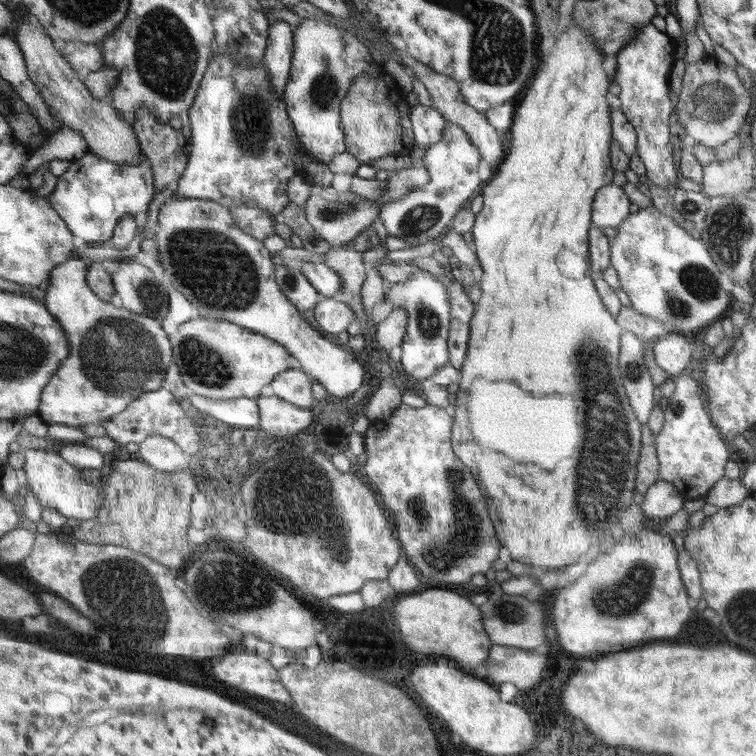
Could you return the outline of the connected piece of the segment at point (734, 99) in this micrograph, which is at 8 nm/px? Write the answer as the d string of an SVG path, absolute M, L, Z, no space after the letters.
M704 57L693 63L686 63L685 72L682 76L682 89L678 97L677 111L675 118L684 128L690 138L702 146L715 149L717 146L726 144L727 140L738 136L746 124L750 124L750 108L752 108L752 98L750 89L745 87L744 81L737 75L735 69L721 63L716 58Z

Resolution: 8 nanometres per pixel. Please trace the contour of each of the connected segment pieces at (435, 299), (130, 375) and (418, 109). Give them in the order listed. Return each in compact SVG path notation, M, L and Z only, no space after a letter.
M416 271L410 273L408 280L392 284L385 300L392 302L393 308L403 308L407 314L407 334L401 344L402 368L428 385L428 378L448 364L451 304L446 287L430 272Z
M74 255L71 260L60 263L58 268L54 267L54 272L50 273L49 287L46 289L45 296L42 298L42 303L49 309L51 313L56 317L59 324L65 332L66 338L69 341L69 354L66 360L62 361L62 366L58 368L58 372L54 372L50 379L50 384L45 388L41 394L41 404L38 407L37 415L44 420L49 426L52 424L60 424L62 426L81 427L85 424L100 424L106 423L114 415L120 414L140 395L146 392L155 392L160 389L160 384L164 383L164 374L166 374L166 368L172 364L172 344L168 344L168 336L164 334L162 326L156 317L144 316L135 312L124 312L124 308L120 308L122 312L118 312L118 308L114 308L112 304L106 304L101 298L98 298L94 292L89 289L86 282L86 269L87 263L81 259L81 256Z
M418 103L409 119L413 120L413 137L418 148L427 149L442 140L447 120L438 110Z

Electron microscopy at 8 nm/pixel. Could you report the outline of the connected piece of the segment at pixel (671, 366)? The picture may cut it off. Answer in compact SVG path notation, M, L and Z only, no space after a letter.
M670 332L662 340L655 340L649 346L656 357L656 364L670 378L678 377L691 364L693 340L686 335Z

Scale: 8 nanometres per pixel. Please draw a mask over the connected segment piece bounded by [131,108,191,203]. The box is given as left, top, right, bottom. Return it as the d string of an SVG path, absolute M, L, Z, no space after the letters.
M139 108L135 115L137 116L137 120L132 122L131 125L138 137L142 155L148 159L149 165L152 168L152 180L155 189L152 193L151 203L156 196L162 192L163 188L166 188L168 185L174 185L182 176L187 165L191 148L189 141L183 135L182 131L174 129L171 125L168 125L168 123L164 124L160 122L152 114L151 110Z

